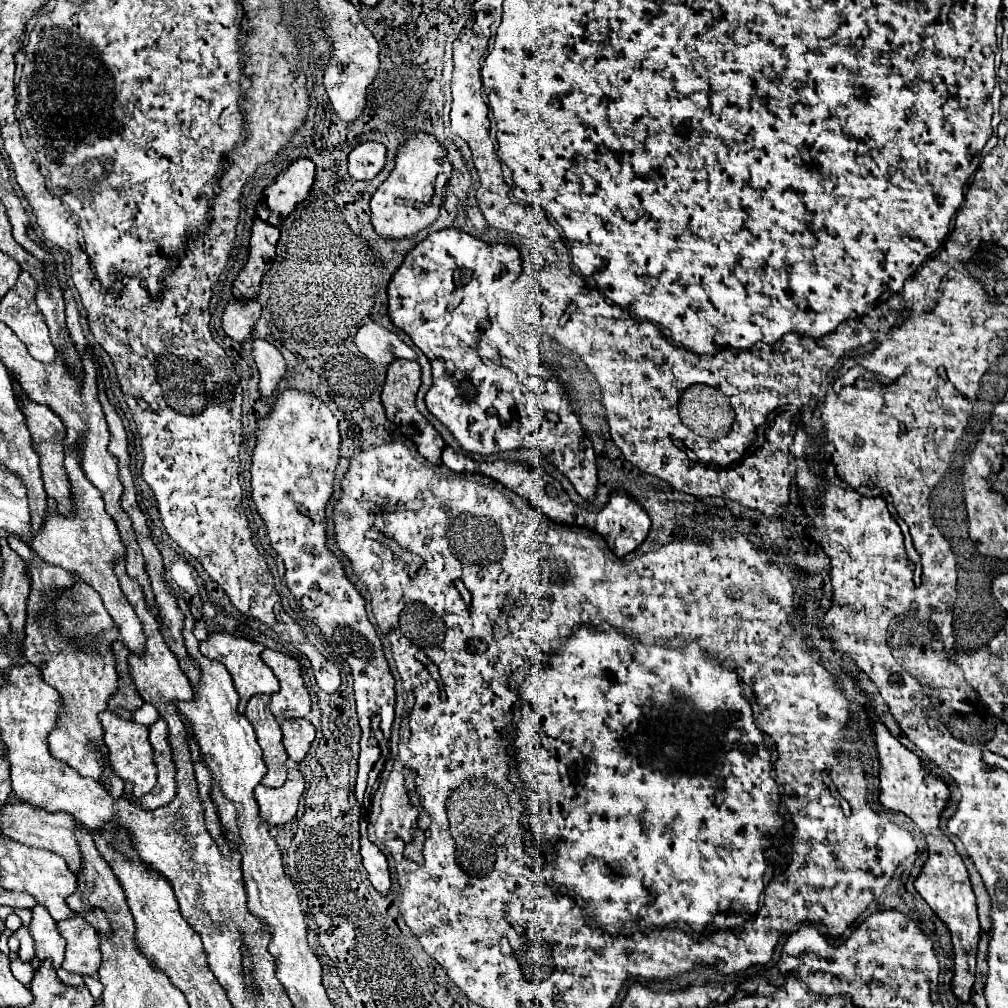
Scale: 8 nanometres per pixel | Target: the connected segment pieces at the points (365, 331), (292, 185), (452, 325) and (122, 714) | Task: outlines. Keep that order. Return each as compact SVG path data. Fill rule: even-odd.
M379 322L363 324L355 334L355 346L367 360L383 366L391 364L397 358L405 360L417 358L417 354L405 342L401 342L397 334L389 332Z
M299 158L277 180L265 188L263 202L257 206L257 216L271 226L281 226L285 216L301 204L315 184L315 164L307 158Z
M449 228L429 234L427 240L419 242L403 260L401 268L393 274L387 296L389 296L389 316L397 328L411 336L413 344L429 358L433 370L433 386L425 394L427 410L455 436L463 450L481 456L491 456L505 450L531 448L547 456L573 484L577 494L587 502L595 500L597 492L597 468L591 442L585 438L583 426L577 420L571 400L563 394L559 380L549 374L546 361L542 360L542 341L551 339L549 334L537 330L537 326L527 326L519 316L511 318L511 332L499 326L497 310L509 292L511 284L521 274L521 256L517 248L507 244L485 244L461 230ZM489 321L489 329L483 322ZM469 378L477 388L477 400L473 404L461 398L457 384Z
M143 704L141 708L137 710L127 710L127 708L119 708L115 710L119 718L125 718L125 720L139 720L141 724L145 726L151 726L155 720L157 720L157 710L153 708L153 704Z

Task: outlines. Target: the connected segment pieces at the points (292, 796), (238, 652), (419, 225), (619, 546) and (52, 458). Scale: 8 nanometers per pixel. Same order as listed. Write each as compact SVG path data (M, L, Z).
M289 770L287 782L281 788L267 788L263 784L255 786L255 800L259 804L259 814L269 826L279 826L289 822L295 812L299 798L305 790L303 774L299 770Z
M215 632L215 634L209 634L209 638L199 644L199 648L207 658L223 662L225 668L229 670L229 674L233 678L233 684L235 684L235 688L239 692L239 698L241 698L239 700L239 712L241 714L245 712L245 706L247 706L251 696L255 696L255 694L275 694L279 690L279 680L275 678L271 668L261 660L261 652L265 650L261 644L245 640L245 638L237 638L237 636L227 634L227 632Z
M415 134L407 140L395 160L395 170L377 188L371 198L371 224L383 240L413 238L439 218L439 208L433 206L435 180L439 174L451 174L451 164L445 158L445 148L429 134Z
M615 492L607 506L595 516L593 530L605 538L617 558L623 558L643 544L649 526L651 520L647 512L643 512L643 508L623 492Z
M25 400L25 402L19 402L19 406L27 418L27 426L29 426L29 432L33 438L33 448L41 458L41 474L43 474L43 482L45 482L45 492L47 492L47 496L51 496L57 502L59 514L69 516L69 514L73 514L73 494L71 494L69 478L67 478L67 472L63 466L63 460L65 460L63 458L63 454L65 454L65 446L63 446L65 424L51 408L43 406L43 404L35 404L31 400Z

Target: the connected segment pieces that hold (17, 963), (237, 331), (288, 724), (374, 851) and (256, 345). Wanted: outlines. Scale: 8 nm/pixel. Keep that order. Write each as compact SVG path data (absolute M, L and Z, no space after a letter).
M15 958L15 960L11 960L11 972L13 972L13 976L21 982L21 984L31 984L33 982L33 976L35 976L35 970L33 970L33 966L29 964L29 962L23 962L21 958Z
M231 300L227 304L227 310L223 312L223 330L229 338L245 342L251 338L253 326L257 324L259 316L261 316L261 304L257 300L249 302Z
M303 718L285 720L281 724L283 730L283 746L291 760L299 762L299 756L305 756L311 748L311 742L315 738L315 726Z
M361 824L361 856L363 856L363 864L365 870L369 874L369 880L373 884L373 888L387 896L391 892L391 878L389 878L389 870L387 870L387 858L383 856L383 852L369 842L367 838L367 824Z
M265 340L253 342L253 358L255 358L255 364L261 374L261 382L259 382L261 400L269 402L269 398L277 390L281 378L285 376L285 360L283 360L281 352Z

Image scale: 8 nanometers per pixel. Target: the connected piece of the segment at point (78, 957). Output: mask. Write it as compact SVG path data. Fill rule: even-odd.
M81 916L63 920L57 926L59 926L61 936L67 940L63 968L67 972L73 972L73 974L79 974L79 976L93 976L95 978L97 976L97 968L101 966L101 948L99 948L99 936L97 936L97 932Z

